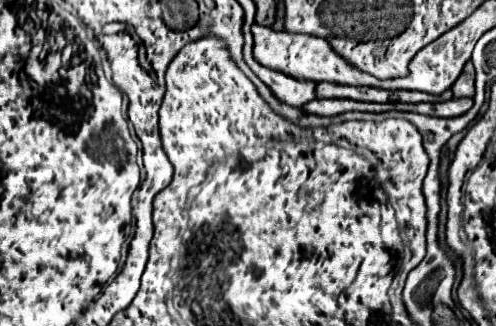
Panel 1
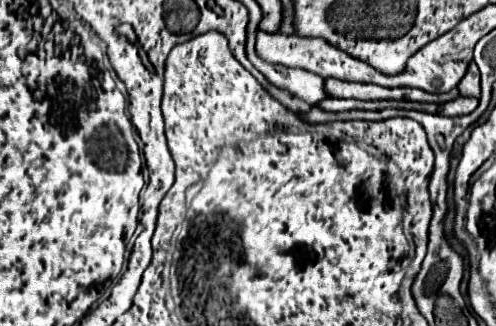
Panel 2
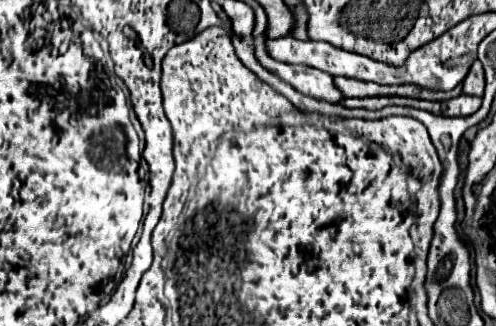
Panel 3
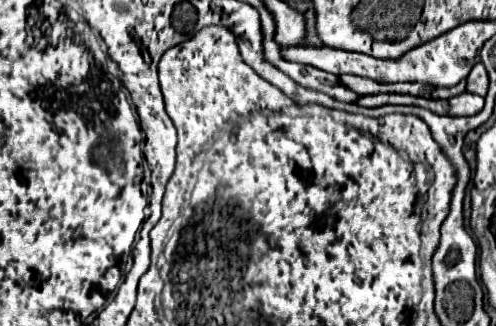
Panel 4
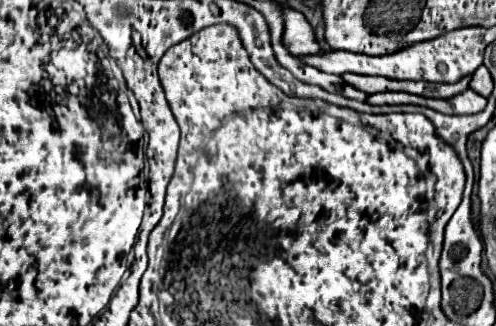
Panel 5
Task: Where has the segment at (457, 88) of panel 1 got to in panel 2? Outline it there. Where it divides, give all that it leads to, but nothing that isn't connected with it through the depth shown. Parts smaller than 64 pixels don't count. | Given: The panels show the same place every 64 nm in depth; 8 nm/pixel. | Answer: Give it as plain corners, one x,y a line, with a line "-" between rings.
474,62
468,66
466,76
460,80
458,92
460,92
460,96
472,96
472,98
480,96
480,72

